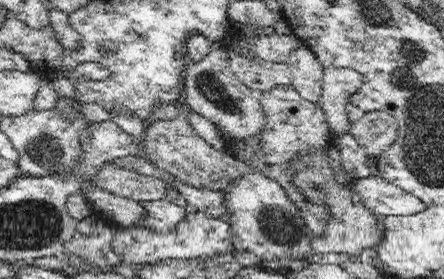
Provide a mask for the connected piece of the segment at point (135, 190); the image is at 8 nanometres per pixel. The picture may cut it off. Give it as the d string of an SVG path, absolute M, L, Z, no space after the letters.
M106 163L95 176L95 185L118 198L136 202L160 200L170 187L164 178L141 175Z

